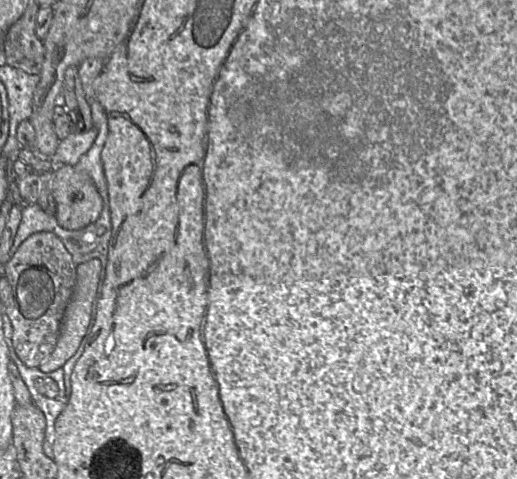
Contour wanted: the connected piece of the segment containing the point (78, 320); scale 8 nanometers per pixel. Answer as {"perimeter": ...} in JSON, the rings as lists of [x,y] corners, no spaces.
{"perimeter":[[[91,259],[77,266],[74,290],[63,316],[57,344],[53,352],[38,367],[40,371],[51,373],[63,367],[80,347],[81,342],[89,331],[93,306],[97,299],[100,284],[100,271],[101,262],[99,259]]]}

